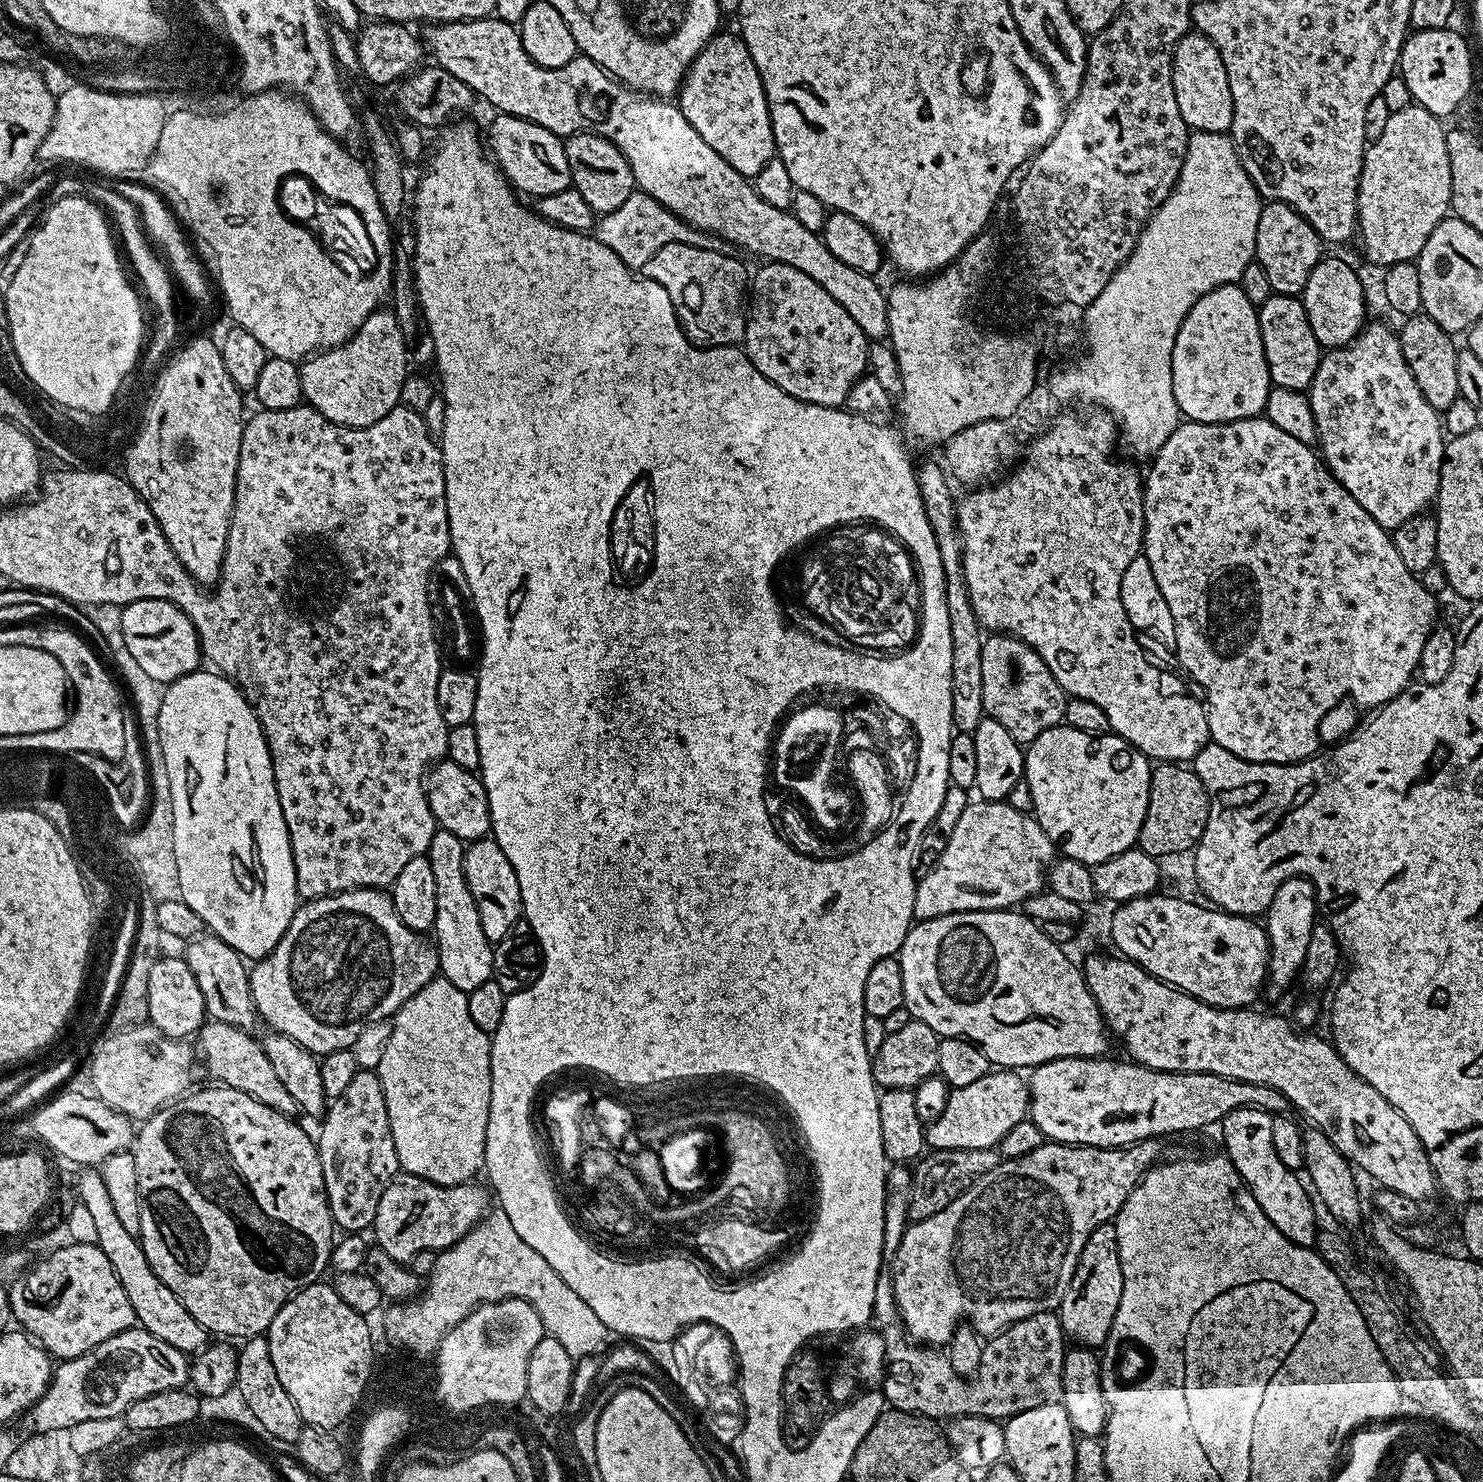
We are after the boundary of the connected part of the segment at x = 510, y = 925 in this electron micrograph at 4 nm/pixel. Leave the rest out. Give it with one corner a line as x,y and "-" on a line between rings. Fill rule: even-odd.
485,838
471,841
465,847
464,873
466,886
472,895
471,907
478,910
482,930
488,941
495,946
502,938
509,936
517,927
516,919
519,921
522,916
522,894
518,890
514,866
510,866
510,858
502,854
502,846
498,846
496,840

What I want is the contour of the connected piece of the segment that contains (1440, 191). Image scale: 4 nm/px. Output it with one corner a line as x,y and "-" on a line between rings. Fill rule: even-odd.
1417,103
1409,108
1403,108
1393,112
1386,122
1386,130
1382,130
1382,138
1371,141
1364,149
1364,165
1360,175
1360,193
1358,194
1358,214
1356,223
1358,225
1358,240
1364,243
1364,252
1379,266
1397,264
1407,260
1415,261
1422,248
1426,245
1426,240
1430,234
1434,233
1434,228
1445,220
1449,215
1452,203
1452,179
1450,178
1450,154
1446,150
1446,128
1443,128
1441,117
1430,114
1430,110
1420,107

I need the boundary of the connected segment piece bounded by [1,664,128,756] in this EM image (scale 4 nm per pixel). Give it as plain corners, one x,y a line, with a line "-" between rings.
104,664
100,672
69,672
65,679
72,689
76,702
62,727
55,730
38,731
26,735
2,735
1,737
14,744
4,746
46,746
46,748
62,748
72,756
78,752
95,752
95,754
119,754
128,746
128,733
125,730
125,709
122,710
120,694
114,686
111,671

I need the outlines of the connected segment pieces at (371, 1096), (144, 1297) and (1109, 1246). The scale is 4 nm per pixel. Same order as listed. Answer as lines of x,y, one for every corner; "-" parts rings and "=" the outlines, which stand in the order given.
357,1070
344,1093
331,1097
318,1125
320,1136
316,1140
316,1149
320,1152
322,1178
326,1182
326,1198
333,1225
337,1229
344,1228
340,1230
348,1234
363,1233
363,1228
371,1229
375,1225
378,1202
382,1202
382,1194
388,1183
401,1171
394,1134
390,1130
390,1114
386,1110
386,1094
375,1071
=
84,1170
77,1182
80,1191
79,1203
84,1205
85,1213
94,1222
96,1245
110,1258
110,1266
114,1266
114,1274
118,1274
118,1282
122,1282
122,1290
126,1290
126,1298
130,1298
130,1306
134,1306
136,1324
155,1338
168,1342
185,1354
195,1354
209,1343
210,1333
182,1306
182,1302
154,1274
146,1254
142,1250
139,1239
122,1230
122,1222
118,1214
114,1214
114,1206
110,1203
110,1194
106,1191
106,1182
102,1182
99,1171
=
1109,1222
1090,1234
1074,1270
1074,1278
1070,1278
1070,1286
1060,1303
1058,1315
1065,1337
1093,1350
1100,1350
1104,1343
1109,1343
1114,1314
1118,1314
1118,1302
1122,1302
1123,1285
1118,1234
1115,1223

